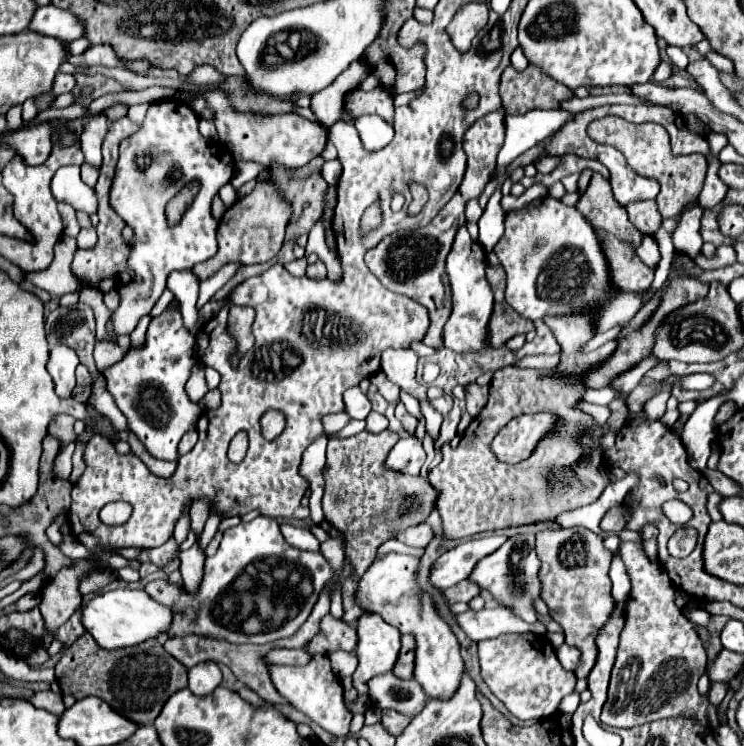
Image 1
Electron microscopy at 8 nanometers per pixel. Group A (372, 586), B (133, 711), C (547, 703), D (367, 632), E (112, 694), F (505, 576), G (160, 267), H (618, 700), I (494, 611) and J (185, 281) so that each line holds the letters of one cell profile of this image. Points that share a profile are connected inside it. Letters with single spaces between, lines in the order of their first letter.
A
B E
C
D
F
G
H
I
J

